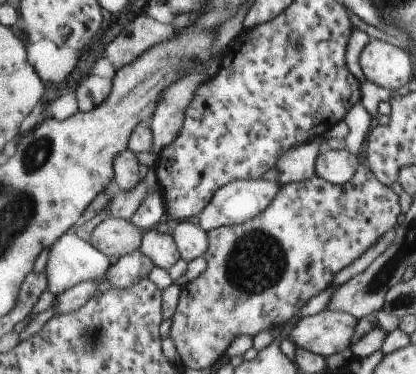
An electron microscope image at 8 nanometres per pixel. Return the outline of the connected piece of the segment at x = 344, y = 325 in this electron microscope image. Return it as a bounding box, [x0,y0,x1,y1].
[288,310,358,357]

